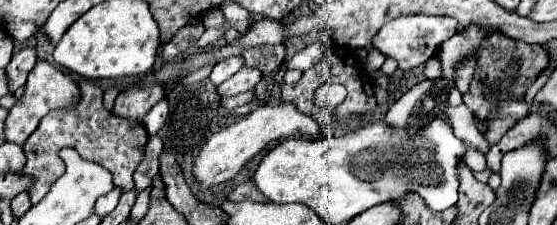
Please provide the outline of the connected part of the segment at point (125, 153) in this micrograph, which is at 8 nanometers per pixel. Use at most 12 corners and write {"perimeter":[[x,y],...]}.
{"perimeter":[[80,81],[72,107],[42,117],[24,141],[38,203],[74,147],[114,175],[122,193],[144,157],[140,121],[106,111],[102,89]]}

